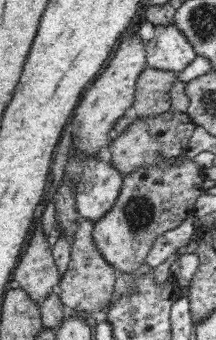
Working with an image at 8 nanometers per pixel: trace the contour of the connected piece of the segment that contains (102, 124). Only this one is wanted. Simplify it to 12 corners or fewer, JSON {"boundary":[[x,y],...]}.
{"boundary":[[138,31],[123,35],[69,125],[76,149],[99,153],[133,104],[145,69]]}

